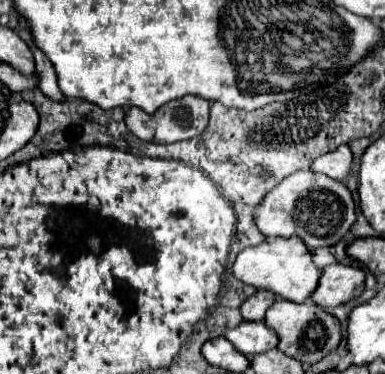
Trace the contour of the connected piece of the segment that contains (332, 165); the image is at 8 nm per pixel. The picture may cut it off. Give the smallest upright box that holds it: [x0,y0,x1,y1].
[310,145,352,181]

